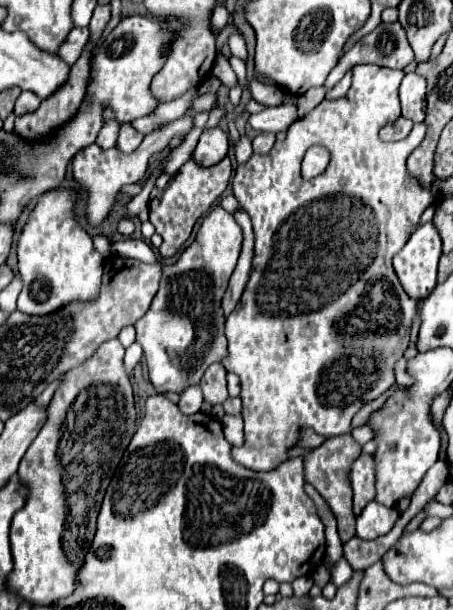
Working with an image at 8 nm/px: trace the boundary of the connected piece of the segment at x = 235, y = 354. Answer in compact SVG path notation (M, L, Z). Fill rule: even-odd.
M364 64L364 66L354 66L354 76L352 76L352 86L346 92L346 96L328 100L324 98L308 116L298 118L290 124L288 134L282 142L276 142L272 150L266 156L252 154L252 158L236 168L236 176L232 180L234 186L234 196L242 204L242 208L250 214L252 226L254 226L254 236L256 236L256 246L254 246L254 260L252 260L252 272L246 282L244 294L240 296L238 306L232 310L232 314L226 318L226 338L228 338L228 358L224 360L224 366L228 372L234 372L242 380L242 416L244 416L244 434L246 434L246 444L244 448L234 448L234 458L242 466L248 466L252 470L272 470L280 462L284 462L286 450L296 442L298 438L298 428L308 426L316 434L322 436L338 436L350 432L350 422L352 416L368 402L378 398L382 392L388 390L388 386L394 384L394 362L402 356L402 352L408 348L410 342L410 326L412 326L412 316L416 314L416 302L404 292L394 266L392 258L402 250L406 244L408 236L414 232L418 226L420 214L426 210L426 206L432 204L432 196L428 190L424 190L418 182L412 182L406 172L406 158L408 154L422 142L426 134L424 122L414 123L412 132L400 140L400 142L380 142L378 140L378 130L387 123L396 121L401 116L400 100L398 100L398 86L404 78L402 70L392 70L384 66L374 66L374 64ZM314 144L328 146L330 152L330 164L328 168L312 178L312 180L302 180L300 176L300 162L306 150Z

